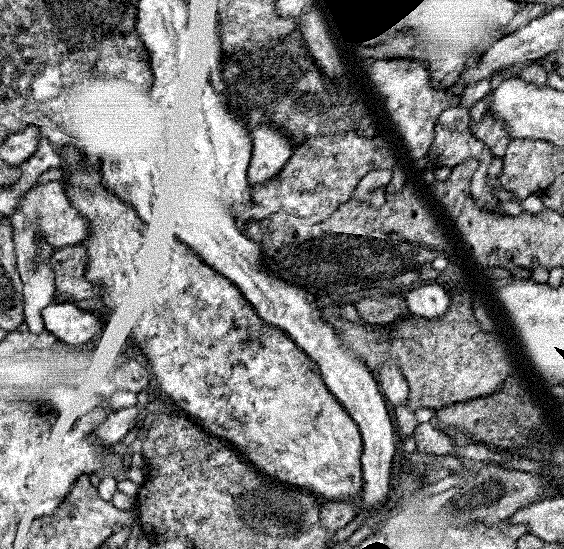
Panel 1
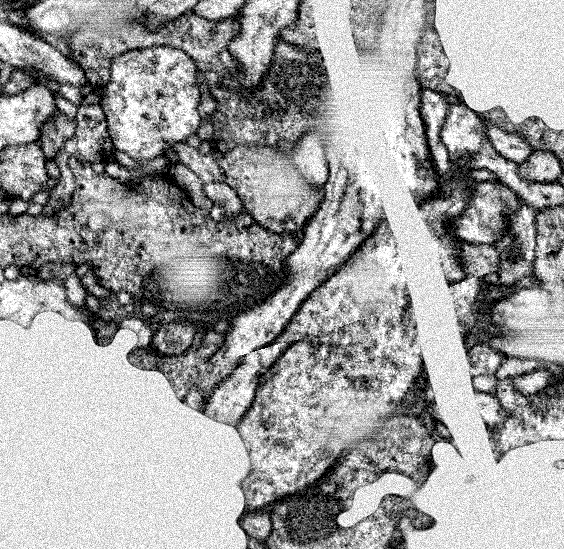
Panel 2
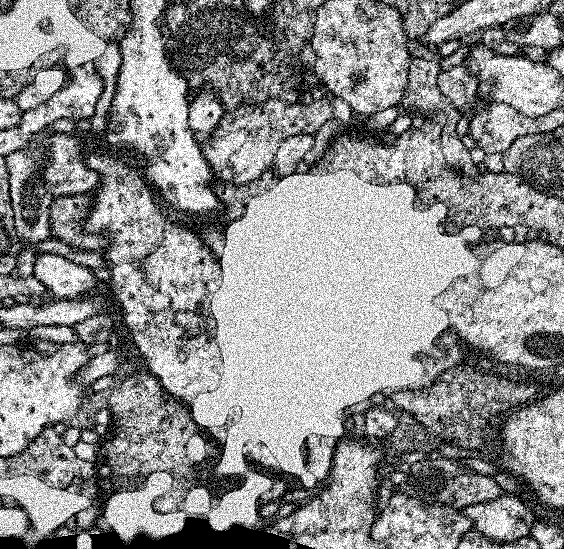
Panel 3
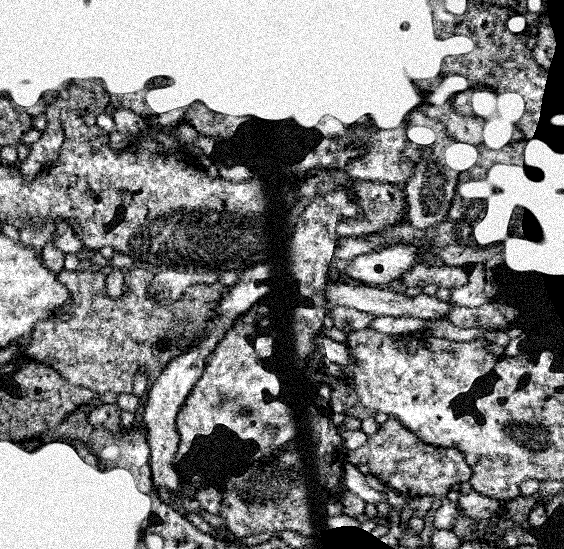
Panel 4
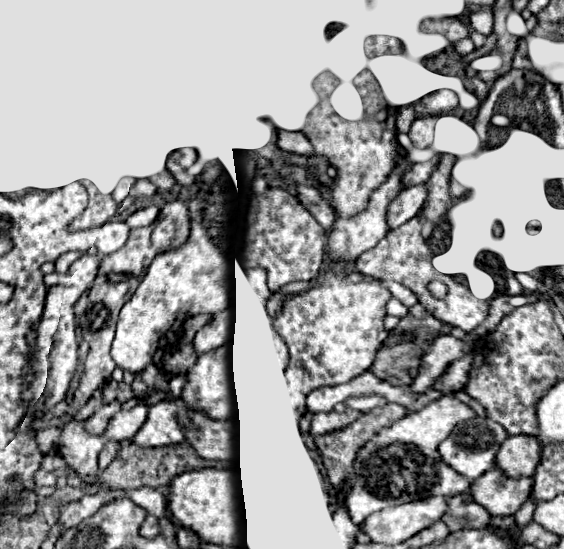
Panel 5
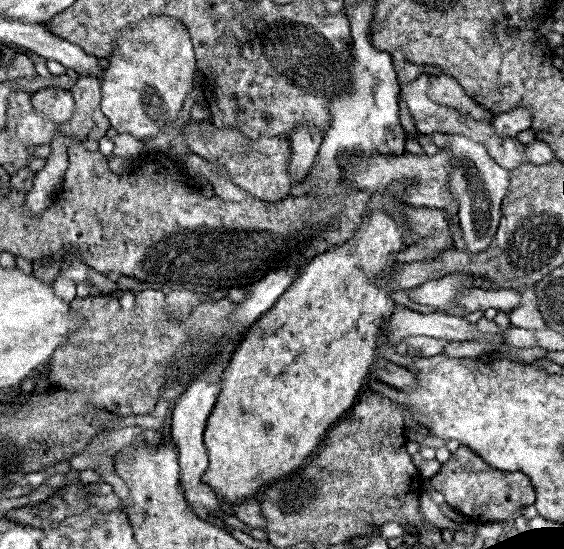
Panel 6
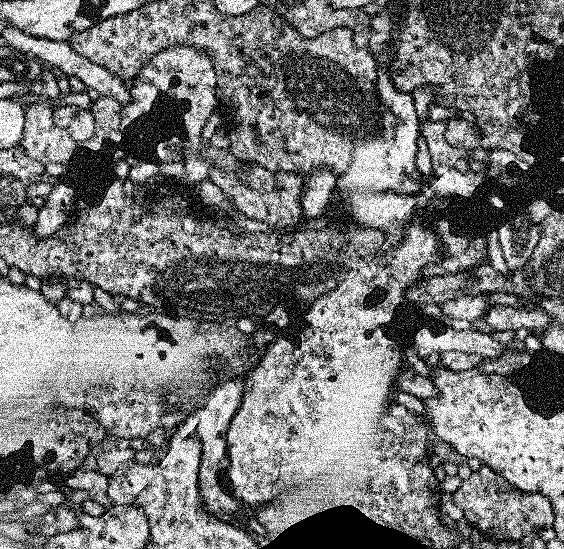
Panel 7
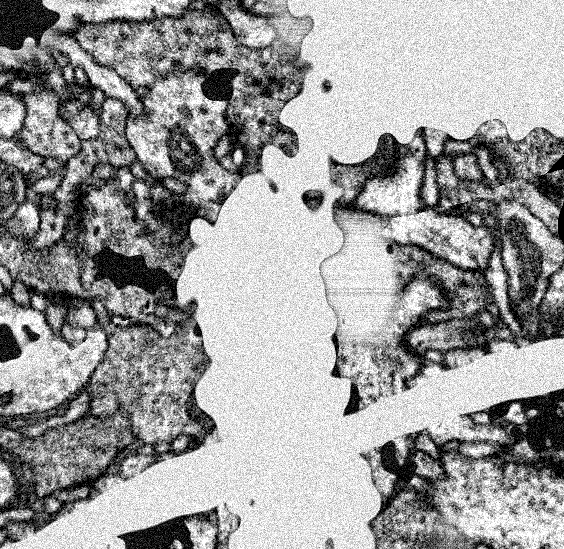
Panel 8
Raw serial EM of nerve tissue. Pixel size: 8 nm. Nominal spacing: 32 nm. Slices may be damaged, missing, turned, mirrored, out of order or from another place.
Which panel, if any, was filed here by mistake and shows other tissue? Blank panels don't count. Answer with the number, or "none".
5

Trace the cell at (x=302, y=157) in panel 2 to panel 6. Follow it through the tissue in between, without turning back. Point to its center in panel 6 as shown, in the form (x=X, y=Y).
(x=304, y=141)

